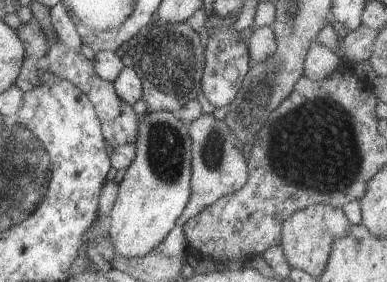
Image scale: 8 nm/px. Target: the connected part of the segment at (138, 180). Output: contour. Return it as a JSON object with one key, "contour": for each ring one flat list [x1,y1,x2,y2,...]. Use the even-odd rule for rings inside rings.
{"contour":[[147,112,140,120,139,133,135,142,135,159,129,166,119,193,110,213,109,237,115,250,115,256,134,258,143,257,156,250,168,236,186,208,191,197,191,140,188,134,189,124,182,121,174,112]]}

